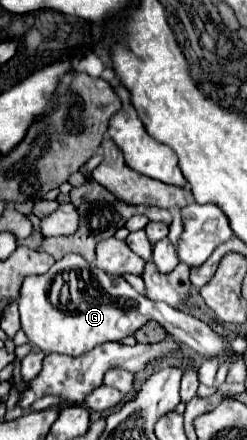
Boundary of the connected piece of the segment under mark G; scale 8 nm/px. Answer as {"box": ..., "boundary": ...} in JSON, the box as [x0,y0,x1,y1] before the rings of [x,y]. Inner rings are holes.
{"box":[17,254,231,358],"boundary":[[[77,254],[63,256],[51,266],[49,272],[41,276],[27,276],[23,280],[17,302],[21,312],[21,328],[25,330],[29,342],[41,348],[45,354],[57,352],[67,356],[79,356],[85,354],[87,350],[93,350],[99,344],[119,342],[127,336],[133,336],[135,330],[139,330],[149,320],[157,320],[175,340],[183,342],[185,346],[193,348],[205,358],[223,356],[231,342],[231,336],[219,336],[205,322],[185,312],[179,312],[177,308],[171,308],[163,302],[153,302],[143,294],[135,292],[125,278],[97,270],[87,262],[81,264],[81,258]],[[79,278],[83,280],[81,290],[79,290]],[[57,280],[61,280],[61,286],[59,292],[53,292]]]}

